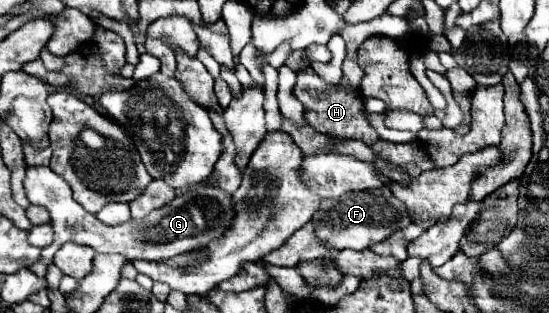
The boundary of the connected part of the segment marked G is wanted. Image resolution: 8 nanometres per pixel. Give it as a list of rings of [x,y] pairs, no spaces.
[[[27,166],[27,178],[25,178],[25,190],[31,204],[45,206],[51,216],[53,224],[53,242],[41,252],[41,258],[29,269],[39,277],[45,277],[47,264],[53,262],[55,252],[65,242],[77,242],[91,246],[95,252],[105,254],[121,254],[127,260],[167,260],[177,254],[207,246],[211,240],[221,238],[221,234],[231,226],[233,220],[233,208],[231,198],[223,194],[215,186],[197,186],[187,194],[175,196],[165,208],[159,208],[157,212],[151,212],[145,216],[145,220],[127,220],[117,226],[107,226],[99,222],[93,214],[89,214],[81,204],[77,204],[71,196],[71,188],[61,176],[53,174],[47,166]]]

